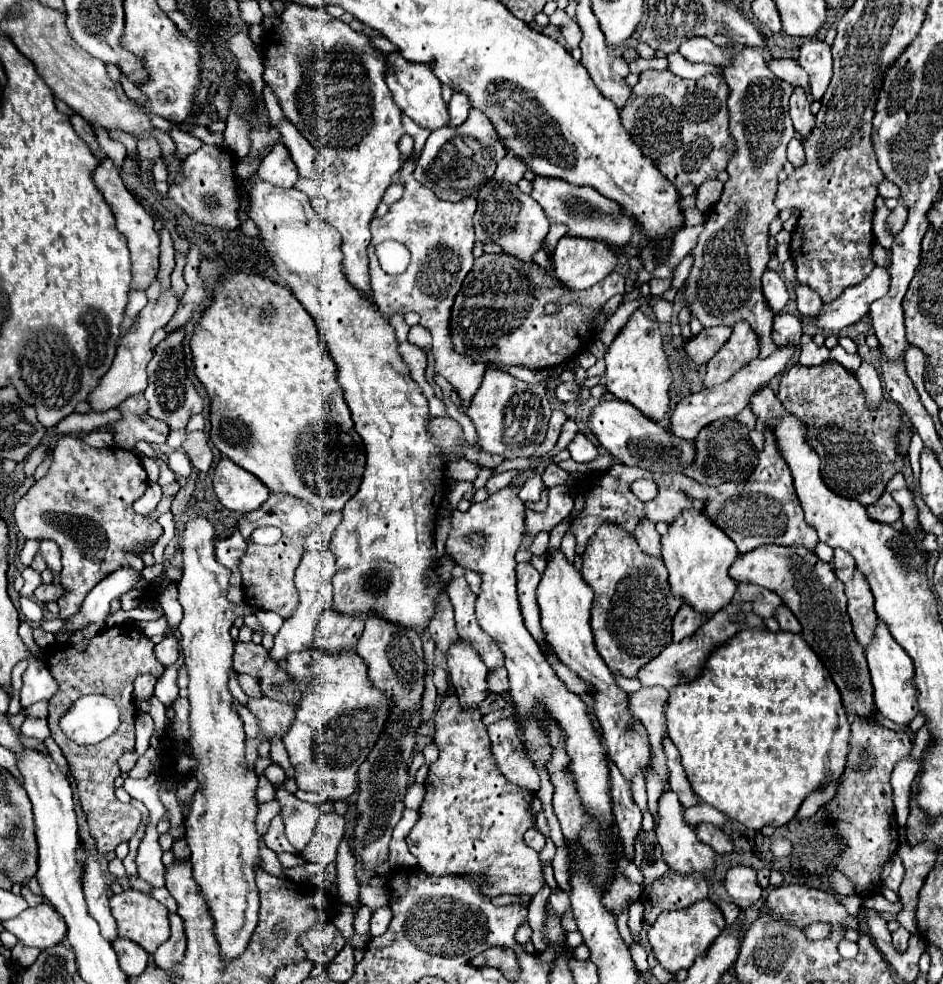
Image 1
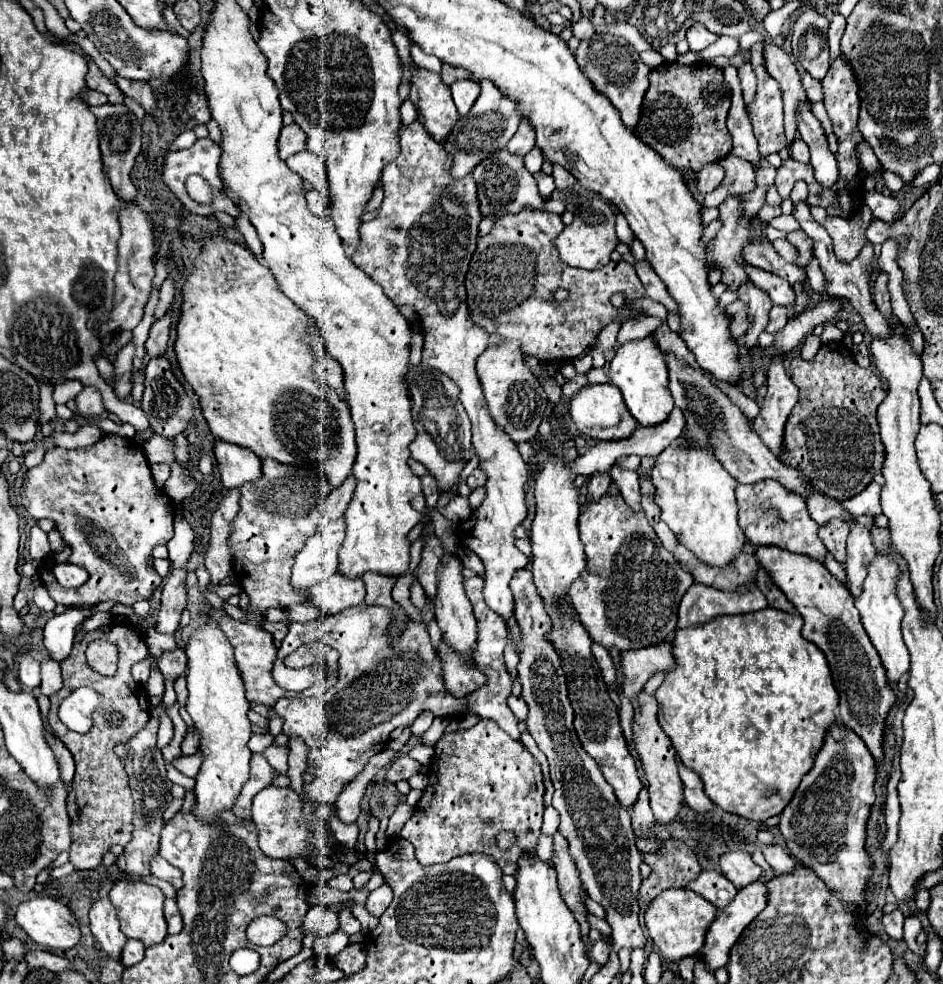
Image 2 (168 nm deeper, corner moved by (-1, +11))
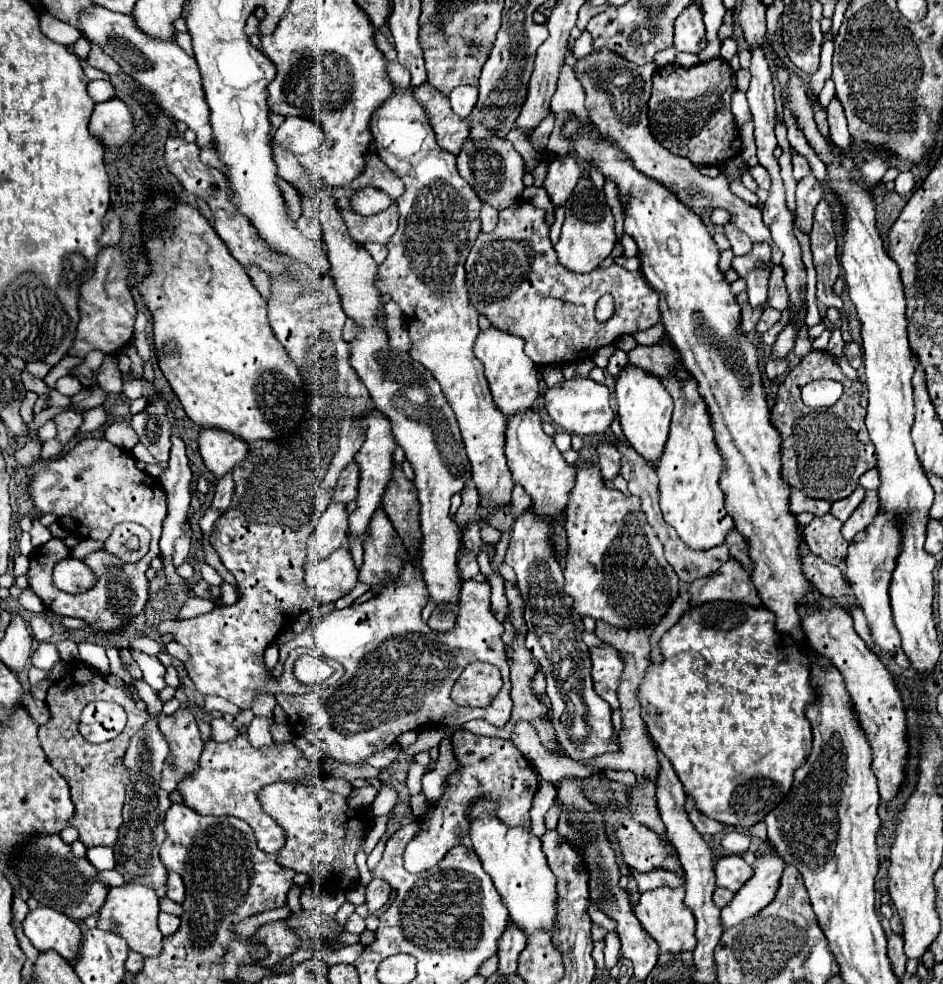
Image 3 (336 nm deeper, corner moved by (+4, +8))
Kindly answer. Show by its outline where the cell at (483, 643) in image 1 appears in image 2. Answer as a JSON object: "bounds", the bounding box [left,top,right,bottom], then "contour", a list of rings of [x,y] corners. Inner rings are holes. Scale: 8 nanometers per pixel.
{"bounds":[273,576,519,804],"contour":[[[475,576],[475,578],[467,578],[465,580],[465,592],[470,600],[473,610],[475,610],[475,618],[477,618],[477,644],[475,644],[475,664],[479,668],[485,668],[485,674],[489,678],[489,698],[473,698],[473,700],[463,700],[463,698],[455,698],[447,692],[443,676],[441,676],[441,660],[439,660],[439,652],[435,650],[433,656],[433,646],[429,640],[429,632],[425,624],[415,624],[413,620],[409,620],[403,626],[403,634],[391,636],[391,610],[383,608],[383,606],[367,606],[361,604],[357,608],[363,610],[341,610],[339,614],[333,616],[323,616],[311,622],[295,622],[289,624],[289,632],[281,642],[281,648],[277,650],[279,660],[283,660],[287,654],[291,654],[293,650],[297,650],[297,646],[301,644],[309,644],[313,640],[319,640],[323,644],[329,644],[331,648],[335,648],[339,652],[339,680],[333,688],[329,688],[325,692],[325,696],[311,696],[311,698],[279,698],[279,702],[273,706],[273,710],[283,716],[285,724],[283,724],[283,734],[285,736],[299,736],[307,748],[309,748],[309,770],[315,768],[315,776],[321,778],[325,784],[329,784],[333,788],[333,792],[319,792],[321,794],[321,802],[333,804],[337,800],[337,796],[341,794],[341,790],[345,788],[345,784],[349,784],[369,762],[371,756],[375,756],[377,752],[381,752],[389,740],[389,734],[397,728],[397,726],[411,726],[415,722],[417,716],[421,716],[425,710],[429,710],[433,716],[455,716],[461,712],[473,712],[477,716],[489,716],[489,720],[495,720],[499,724],[501,730],[505,730],[511,738],[519,738],[519,728],[517,728],[517,718],[515,714],[509,710],[507,706],[507,698],[511,694],[511,686],[513,686],[513,678],[509,676],[507,668],[505,668],[505,660],[503,660],[503,646],[505,646],[505,638],[507,638],[507,626],[505,620],[495,614],[483,600],[483,576]]]}

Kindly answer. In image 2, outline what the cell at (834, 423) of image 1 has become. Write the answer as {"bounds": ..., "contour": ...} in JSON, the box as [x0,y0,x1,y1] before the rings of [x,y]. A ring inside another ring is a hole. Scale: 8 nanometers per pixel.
{"bounds":[779,342,885,500],"contour":[[[829,342],[823,344],[817,356],[809,362],[801,360],[799,356],[789,362],[789,374],[795,386],[799,388],[799,402],[791,410],[787,424],[785,424],[785,438],[783,438],[783,458],[779,458],[785,466],[797,468],[809,476],[811,484],[825,496],[835,500],[847,500],[873,480],[883,466],[883,444],[877,430],[875,410],[885,398],[885,390],[881,386],[881,378],[869,368],[857,366],[851,356],[851,350],[843,342]]]}

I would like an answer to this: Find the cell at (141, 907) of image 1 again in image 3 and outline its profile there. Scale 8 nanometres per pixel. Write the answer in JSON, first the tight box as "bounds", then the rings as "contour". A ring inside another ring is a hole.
{"bounds":[98,883,164,957],"contour":[[[124,883],[124,885],[112,887],[108,891],[108,897],[100,909],[98,927],[126,939],[126,943],[132,951],[138,951],[144,957],[154,957],[154,955],[162,953],[162,937],[164,937],[156,923],[158,913],[160,913],[158,897],[150,887],[138,885],[138,883]]]}

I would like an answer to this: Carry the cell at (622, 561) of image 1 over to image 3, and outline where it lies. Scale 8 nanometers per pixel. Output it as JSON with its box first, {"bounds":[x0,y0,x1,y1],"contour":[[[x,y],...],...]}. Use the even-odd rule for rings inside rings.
{"bounds":[564,465,680,629],"contour":[[[598,465],[578,467],[576,485],[570,491],[566,507],[564,529],[568,533],[564,593],[574,599],[576,613],[580,617],[592,617],[594,621],[606,621],[608,625],[620,629],[656,627],[678,597],[680,579],[670,563],[664,559],[662,543],[648,525],[640,507],[640,499],[628,497],[618,489],[608,489],[602,481]]]}

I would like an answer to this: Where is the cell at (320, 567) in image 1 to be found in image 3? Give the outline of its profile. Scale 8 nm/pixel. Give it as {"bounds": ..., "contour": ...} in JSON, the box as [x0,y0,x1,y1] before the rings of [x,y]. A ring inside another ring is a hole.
{"bounds":[304,503,348,565],"contour":[[[330,503],[328,509],[320,515],[320,521],[314,533],[308,539],[308,553],[304,565],[326,559],[334,549],[346,545],[348,531],[348,513],[342,503]]]}

